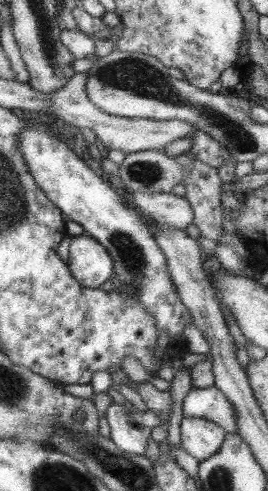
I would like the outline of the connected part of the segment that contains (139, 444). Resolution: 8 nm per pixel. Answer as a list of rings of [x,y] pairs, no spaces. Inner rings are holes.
[[[112,402],[105,413],[110,438],[115,445],[125,452],[140,456],[146,451],[152,428],[162,425],[157,415],[148,409],[142,414]]]

